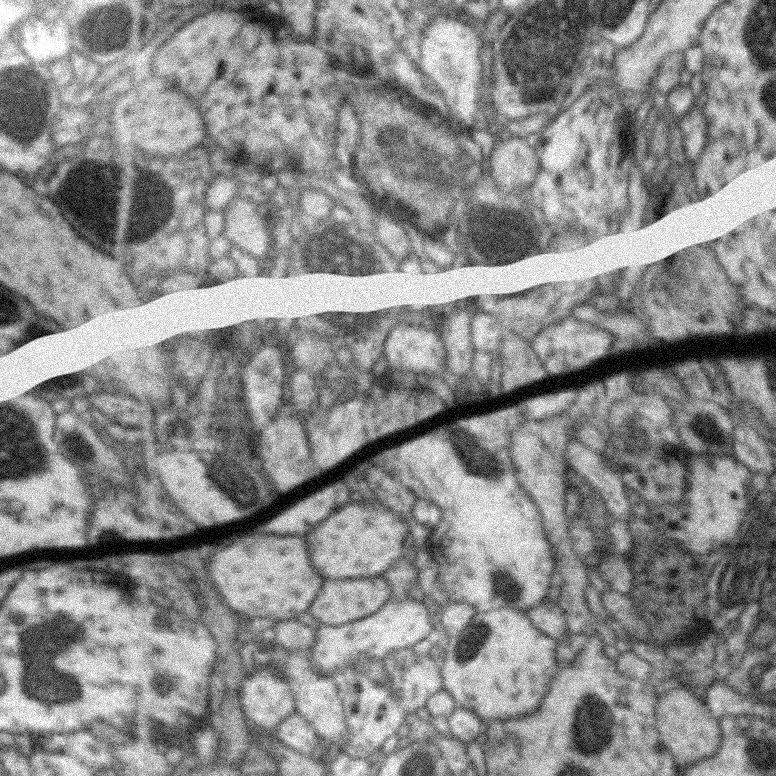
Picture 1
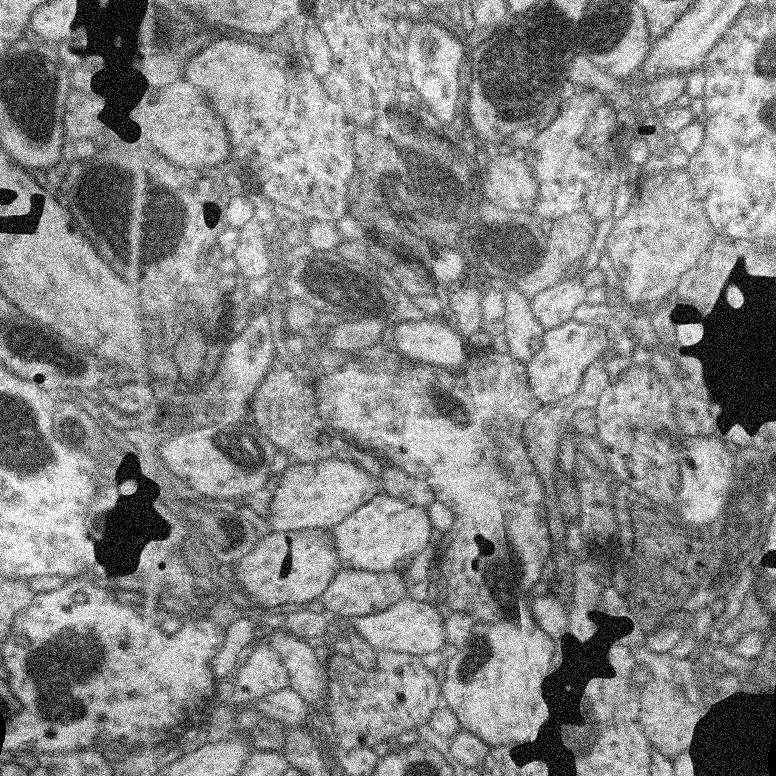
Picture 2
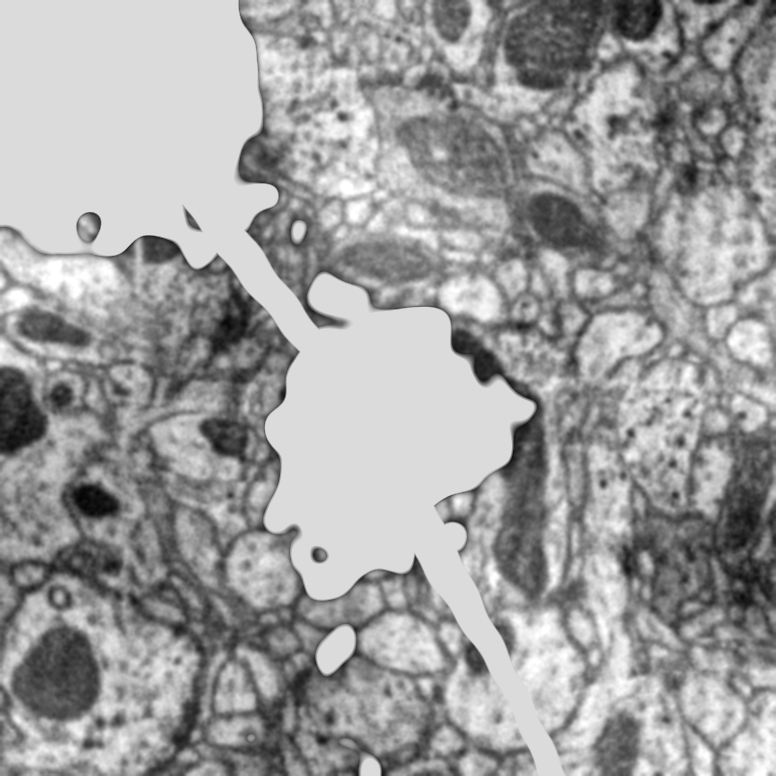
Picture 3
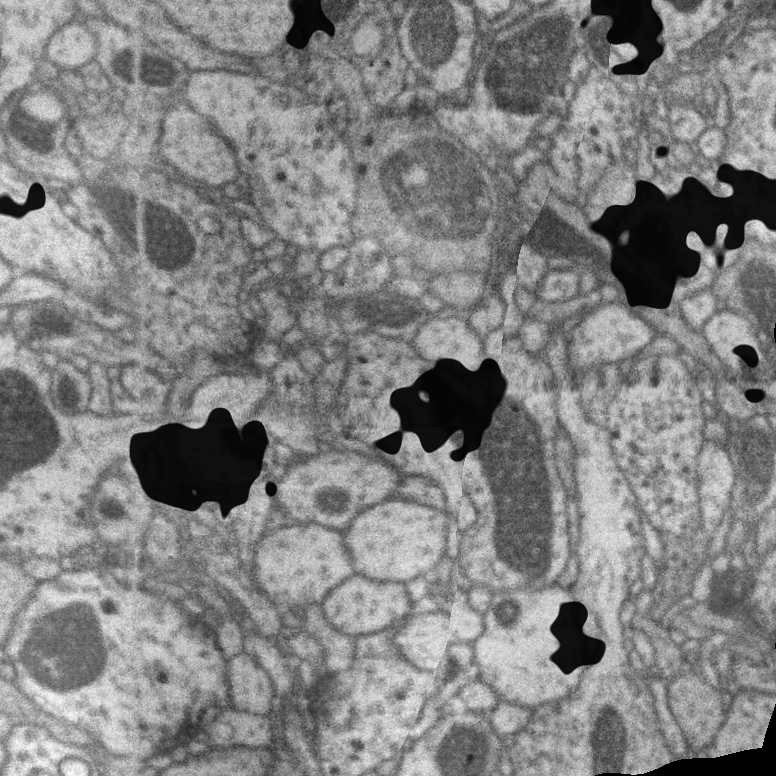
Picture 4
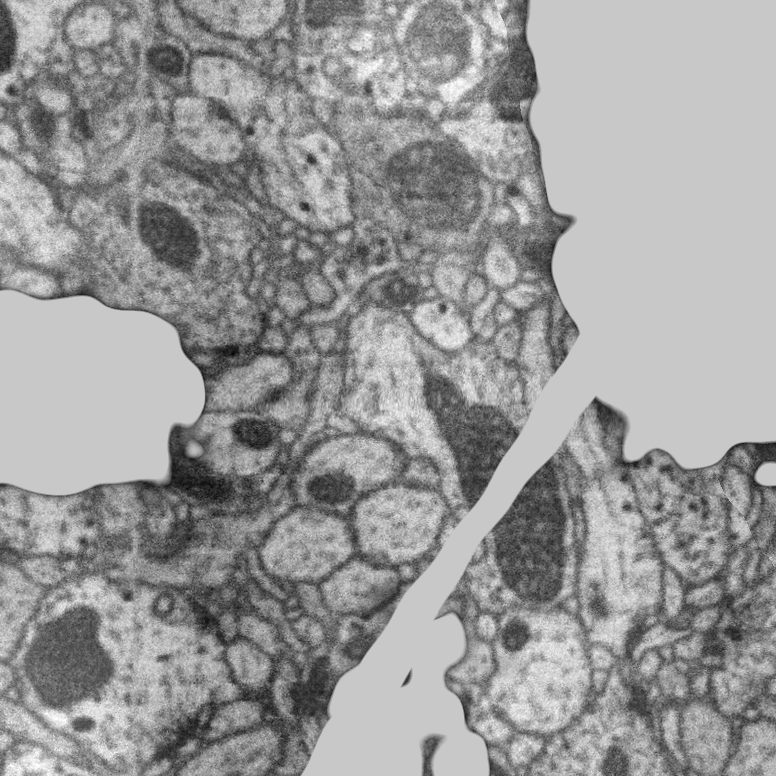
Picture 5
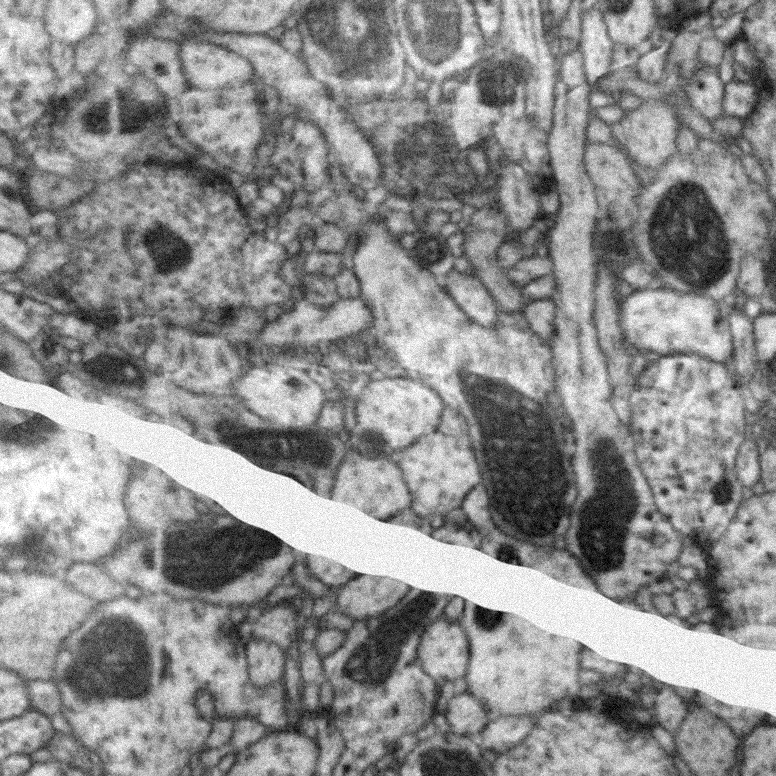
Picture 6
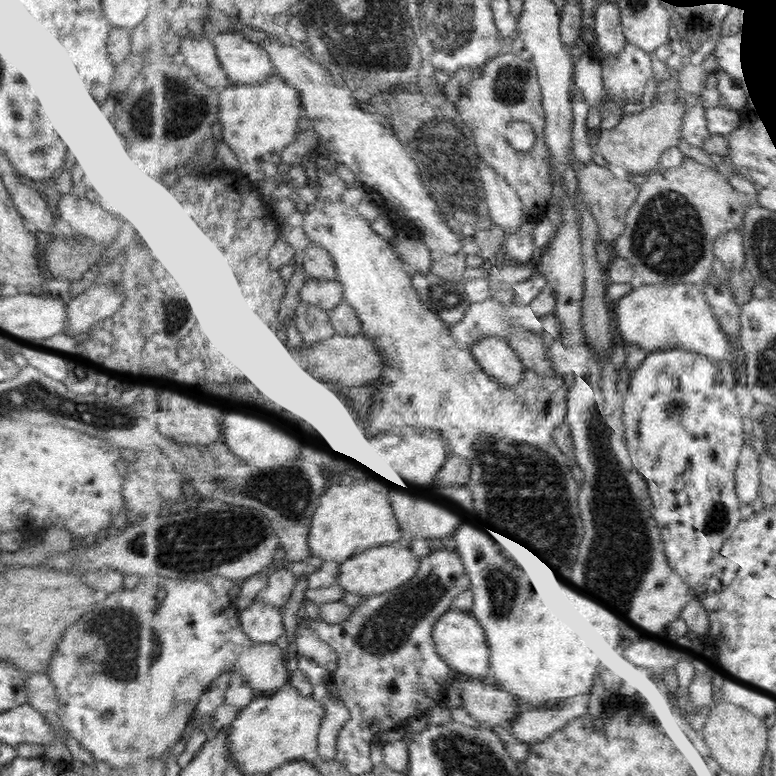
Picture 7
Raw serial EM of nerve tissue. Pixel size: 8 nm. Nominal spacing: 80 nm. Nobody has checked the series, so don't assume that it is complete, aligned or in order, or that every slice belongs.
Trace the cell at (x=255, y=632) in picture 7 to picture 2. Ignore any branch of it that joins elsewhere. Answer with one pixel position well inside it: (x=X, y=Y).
(x=265, y=673)

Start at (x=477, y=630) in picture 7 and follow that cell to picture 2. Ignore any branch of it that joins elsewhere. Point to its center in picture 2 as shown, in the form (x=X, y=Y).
(x=412, y=626)

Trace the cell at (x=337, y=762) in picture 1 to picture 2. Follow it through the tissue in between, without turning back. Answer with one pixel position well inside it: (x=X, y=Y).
(x=354, y=763)

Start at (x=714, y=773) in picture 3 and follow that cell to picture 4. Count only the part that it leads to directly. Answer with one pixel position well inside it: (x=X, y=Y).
(x=673, y=730)

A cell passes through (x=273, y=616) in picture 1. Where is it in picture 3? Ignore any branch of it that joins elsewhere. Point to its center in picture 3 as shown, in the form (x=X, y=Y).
(x=269, y=569)

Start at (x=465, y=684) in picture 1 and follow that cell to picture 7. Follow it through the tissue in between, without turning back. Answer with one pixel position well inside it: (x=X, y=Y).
(x=546, y=646)

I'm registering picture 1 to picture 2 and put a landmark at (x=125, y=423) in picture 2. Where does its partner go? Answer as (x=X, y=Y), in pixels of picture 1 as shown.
(x=129, y=438)

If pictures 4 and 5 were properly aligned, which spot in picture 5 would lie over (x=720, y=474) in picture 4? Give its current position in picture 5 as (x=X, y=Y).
(x=735, y=494)

